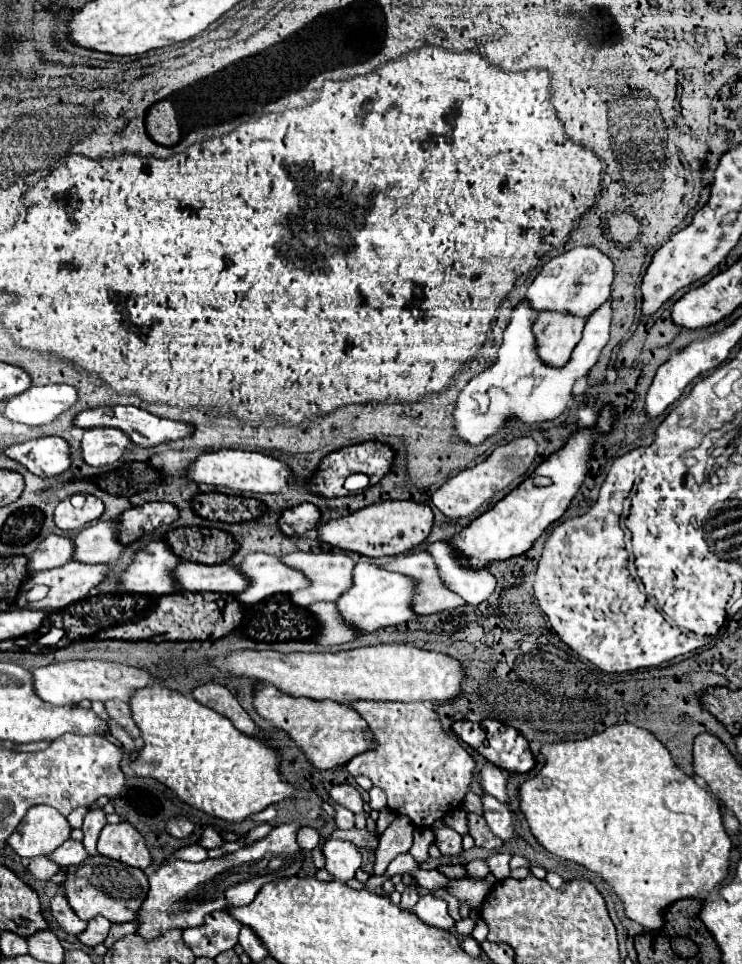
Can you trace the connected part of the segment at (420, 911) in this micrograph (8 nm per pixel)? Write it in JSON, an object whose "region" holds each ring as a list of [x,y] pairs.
{"region":[[[423,895],[417,905],[413,907],[413,913],[419,915],[419,919],[423,919],[427,925],[433,927],[441,927],[441,929],[453,929],[455,921],[447,911],[447,901],[429,895]]]}

